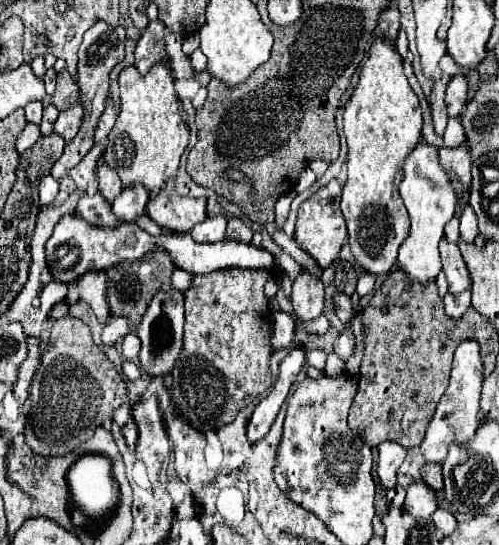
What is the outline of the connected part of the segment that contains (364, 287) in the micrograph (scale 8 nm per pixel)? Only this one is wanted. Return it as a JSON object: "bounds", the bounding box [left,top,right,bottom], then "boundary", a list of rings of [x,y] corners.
{"bounds":[356,274,374,298],"boundary":[[[362,274],[360,278],[358,278],[358,286],[356,286],[356,292],[358,292],[358,296],[360,298],[364,298],[364,296],[368,296],[370,292],[372,292],[372,288],[374,288],[374,276],[372,274]]]}

